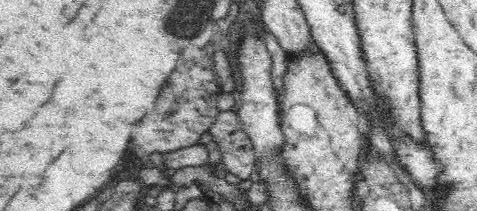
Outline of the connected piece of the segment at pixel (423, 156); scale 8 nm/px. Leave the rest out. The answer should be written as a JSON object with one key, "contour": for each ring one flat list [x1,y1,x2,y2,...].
{"contour":[[407,142,407,144,401,144,397,150,399,150,401,160,411,172,413,182,423,182,423,184,429,184,431,180,436,182,440,164,436,163,435,156,431,156,431,150,427,146,417,148,411,142]]}

